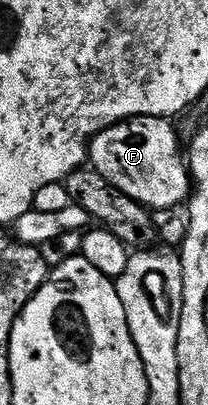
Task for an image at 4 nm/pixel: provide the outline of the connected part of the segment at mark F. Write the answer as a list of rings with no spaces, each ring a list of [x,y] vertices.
[[[130,117],[107,127],[89,143],[92,168],[150,211],[184,206],[191,196],[191,174],[173,124],[163,117]]]

